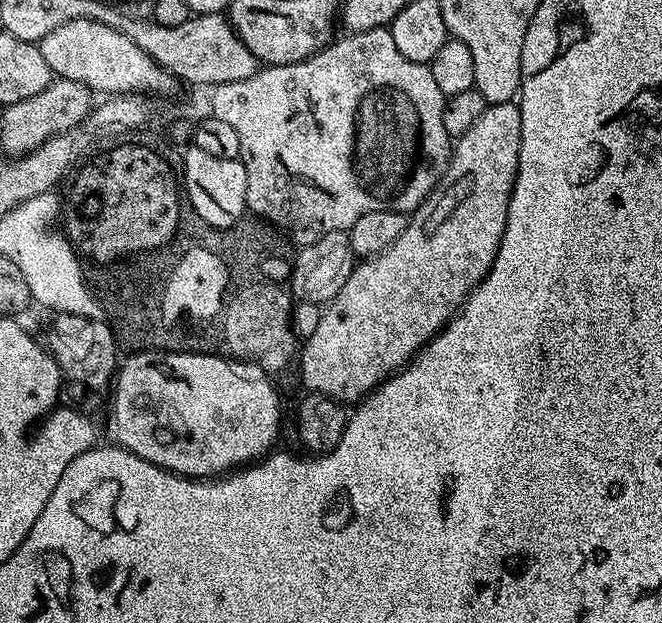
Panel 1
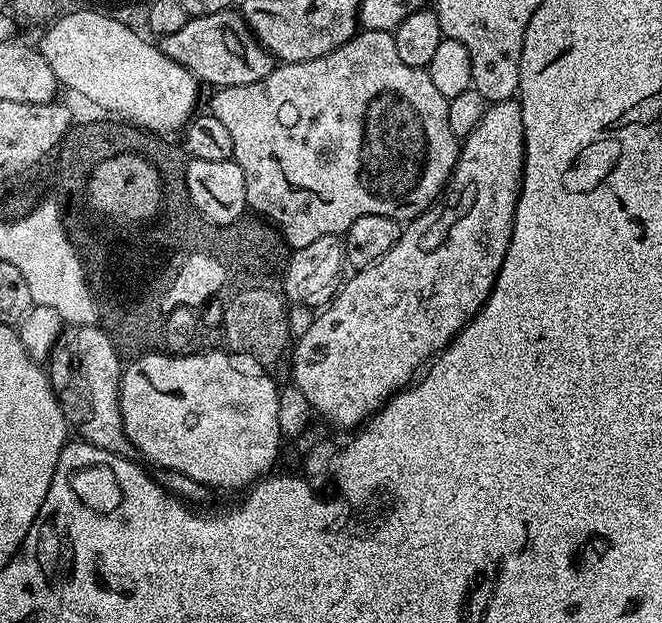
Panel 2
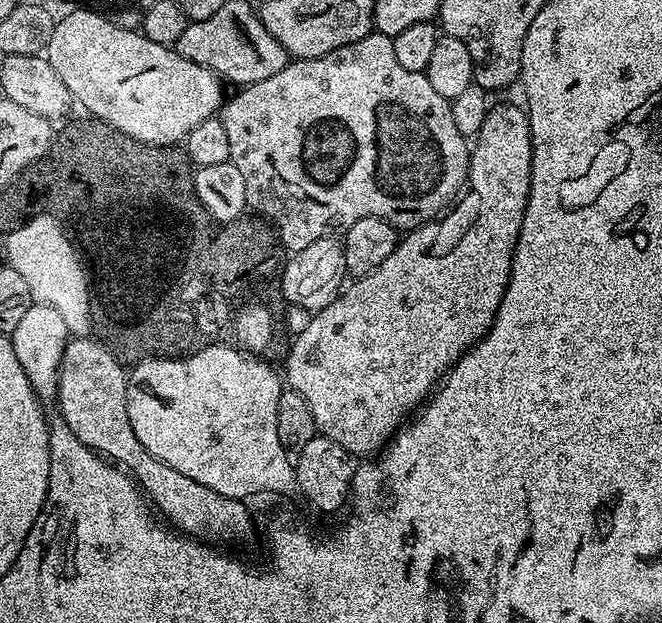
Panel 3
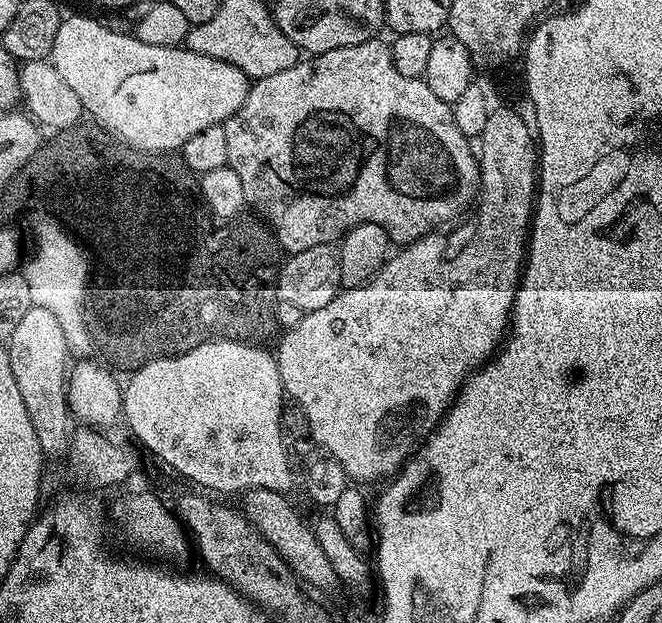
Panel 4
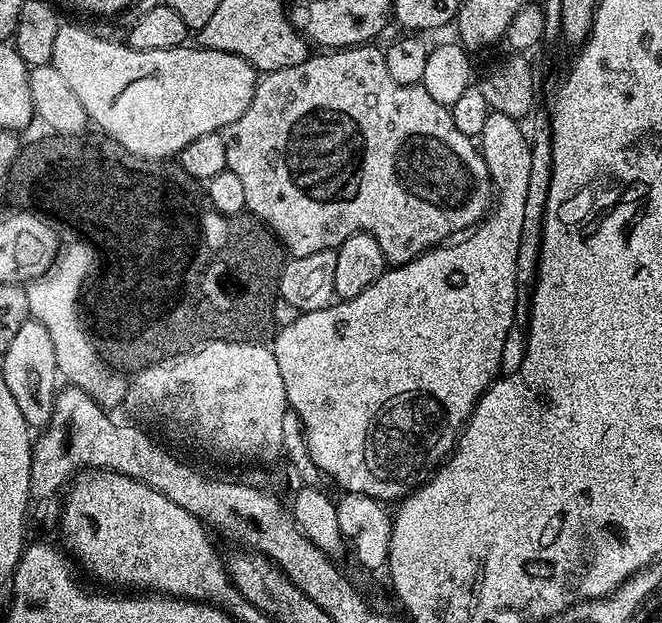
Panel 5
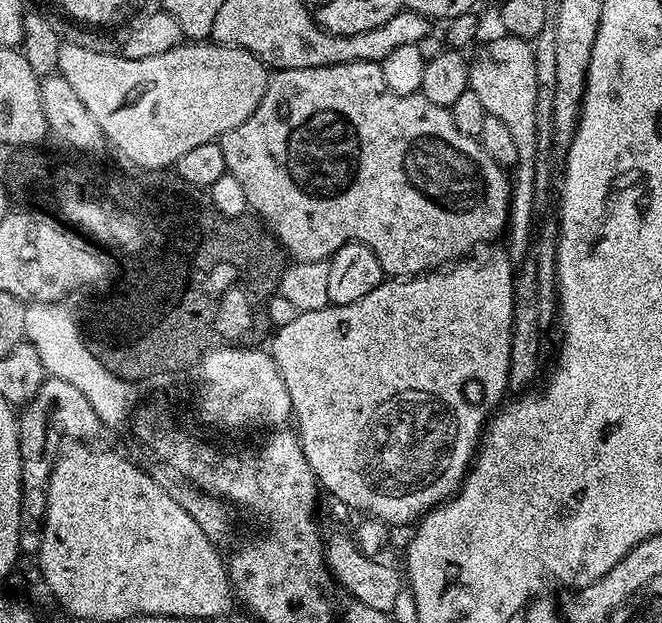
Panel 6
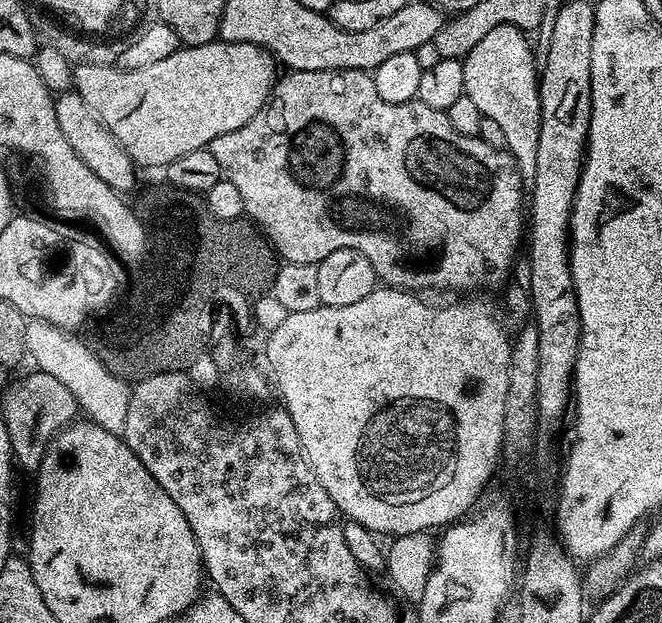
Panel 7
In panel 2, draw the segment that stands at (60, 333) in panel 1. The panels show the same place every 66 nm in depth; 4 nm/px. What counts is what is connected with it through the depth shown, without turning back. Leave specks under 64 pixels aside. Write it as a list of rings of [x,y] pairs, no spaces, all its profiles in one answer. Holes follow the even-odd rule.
[[[76,324],[65,327],[52,348],[46,371],[65,418],[75,431],[80,431],[79,439],[119,456],[133,455],[120,409],[120,360],[104,330]]]

